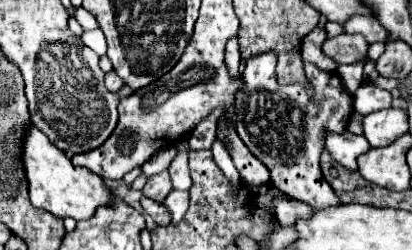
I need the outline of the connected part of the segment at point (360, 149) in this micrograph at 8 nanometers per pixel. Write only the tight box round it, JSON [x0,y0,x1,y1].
[326,130,370,170]

